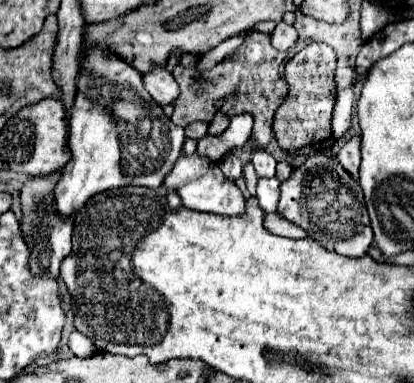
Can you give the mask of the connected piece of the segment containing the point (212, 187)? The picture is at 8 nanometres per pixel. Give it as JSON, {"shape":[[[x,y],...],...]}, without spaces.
{"shape":[[[198,153],[194,155],[180,155],[174,169],[168,173],[168,177],[162,183],[162,191],[174,189],[182,197],[182,205],[192,211],[204,211],[204,213],[216,213],[216,215],[244,215],[246,213],[246,197],[238,189],[238,185],[230,179],[226,179],[218,167],[218,163],[210,161],[208,157],[202,157]]]}

